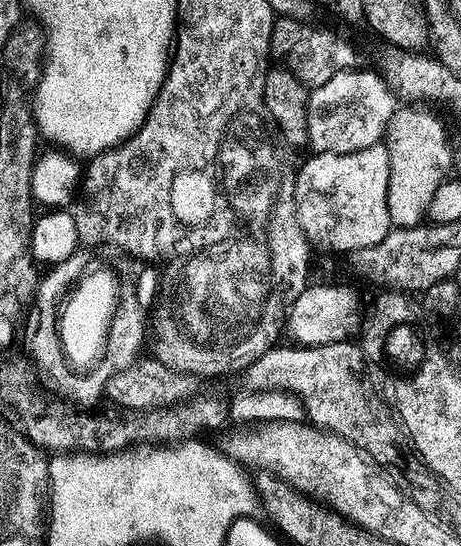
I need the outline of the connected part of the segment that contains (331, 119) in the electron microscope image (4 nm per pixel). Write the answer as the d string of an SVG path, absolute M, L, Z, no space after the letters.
M360 68L342 70L310 93L306 140L314 154L354 153L372 147L385 135L388 120L398 108L392 88L379 73Z

